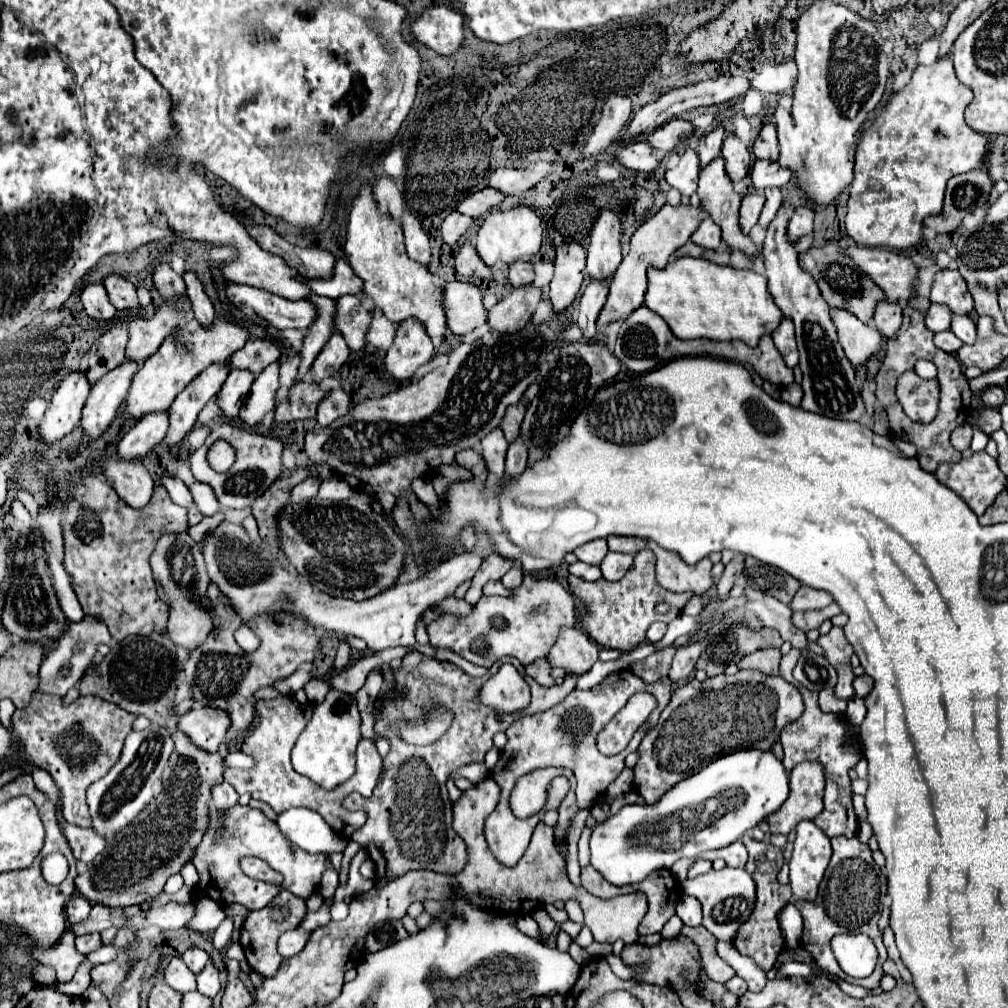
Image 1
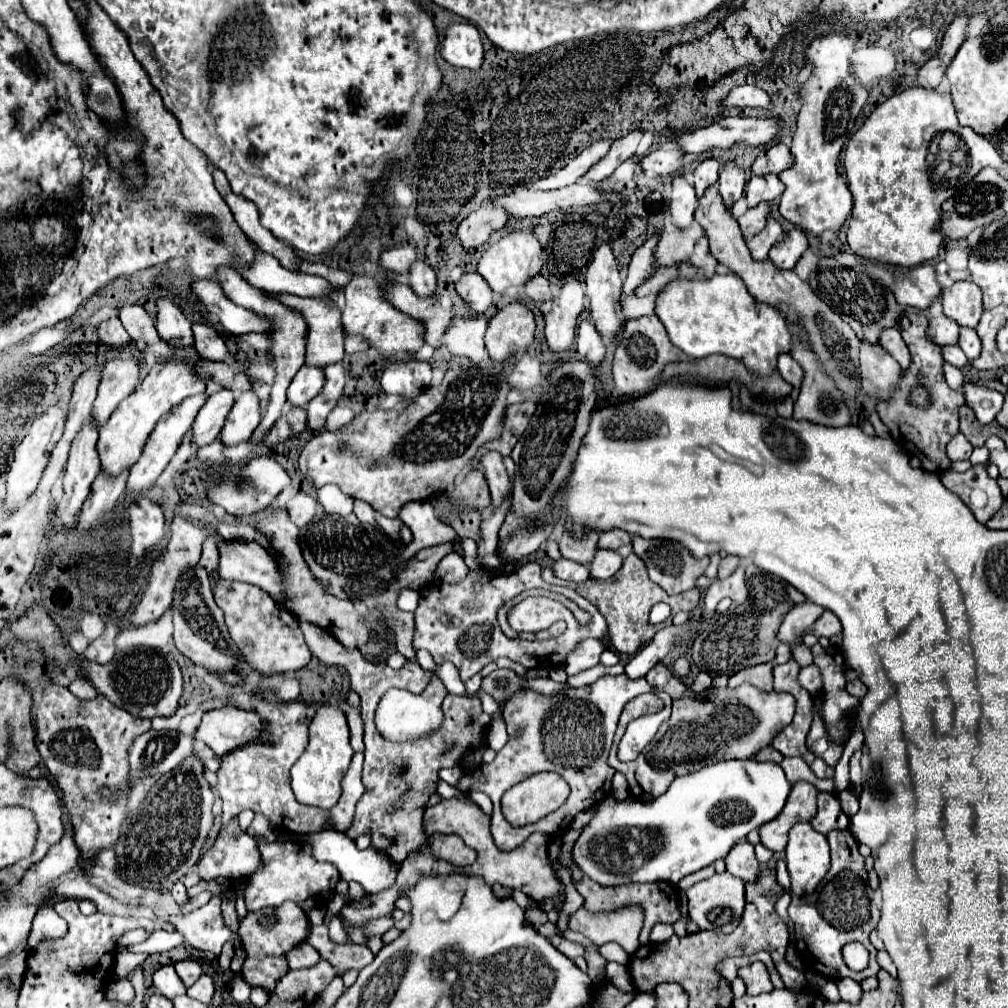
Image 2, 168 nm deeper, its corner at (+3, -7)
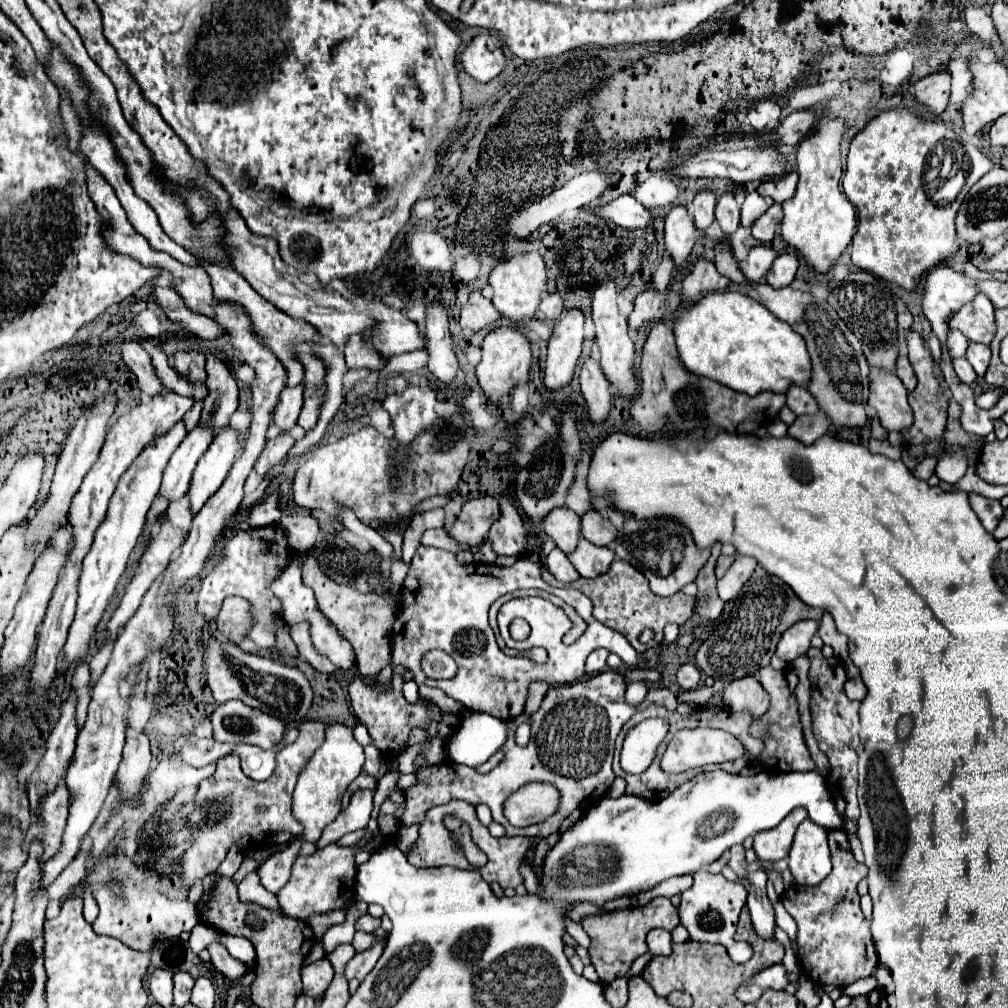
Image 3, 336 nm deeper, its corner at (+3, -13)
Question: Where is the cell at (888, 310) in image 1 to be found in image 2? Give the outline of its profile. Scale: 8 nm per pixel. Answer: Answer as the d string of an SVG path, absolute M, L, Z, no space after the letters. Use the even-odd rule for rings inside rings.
M886 328L882 334L880 334L880 340L878 340L892 356L894 360L902 366L902 368L908 368L910 364L910 354L908 354L908 348L900 336L900 330L898 328Z

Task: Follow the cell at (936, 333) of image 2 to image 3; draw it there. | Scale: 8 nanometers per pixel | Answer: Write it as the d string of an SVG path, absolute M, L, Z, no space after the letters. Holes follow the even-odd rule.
M950 330L946 344L948 344L948 350L950 350L952 358L962 358L966 354L966 350L968 350L966 336L962 336L960 332L954 332L954 330Z

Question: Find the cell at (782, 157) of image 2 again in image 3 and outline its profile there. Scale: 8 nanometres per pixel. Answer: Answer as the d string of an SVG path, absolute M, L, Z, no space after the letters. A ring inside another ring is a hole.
M792 170L792 172L788 172L786 176L782 176L778 180L762 182L760 188L758 188L758 194L760 196L770 196L774 202L782 204L782 202L786 202L794 196L796 184L798 184L798 174Z

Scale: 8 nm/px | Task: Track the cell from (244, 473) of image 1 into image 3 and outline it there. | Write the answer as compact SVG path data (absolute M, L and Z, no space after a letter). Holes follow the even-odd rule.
M270 494L266 500L262 500L260 504L252 506L250 514L248 514L248 524L250 526L266 526L276 522L282 512L280 512L280 496L278 494Z

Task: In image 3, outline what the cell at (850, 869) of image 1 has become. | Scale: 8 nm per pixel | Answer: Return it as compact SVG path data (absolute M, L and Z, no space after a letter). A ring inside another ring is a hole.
M842 830L828 834L832 872L818 886L790 886L782 894L782 904L786 912L798 924L798 946L800 962L806 976L818 986L834 984L836 988L846 988L852 982L872 976L878 964L876 948L870 934L870 920L862 916L860 896L856 886L866 878L866 864L858 864L852 856L850 844Z

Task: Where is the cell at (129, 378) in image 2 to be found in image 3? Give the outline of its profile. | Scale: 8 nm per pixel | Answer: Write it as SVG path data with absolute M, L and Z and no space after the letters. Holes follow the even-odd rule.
M112 396L104 398L104 400L98 400L90 410L86 410L74 430L70 432L66 444L64 444L64 450L62 450L62 456L56 464L56 474L54 474L54 480L52 480L52 486L50 486L50 494L48 498L42 502L42 506L38 508L38 512L34 514L34 518L30 520L28 524L28 532L26 532L26 546L34 550L34 556L38 558L50 544L54 532L58 528L62 528L66 524L66 516L68 516L68 508L70 508L70 502L74 498L74 494L78 492L80 484L82 484L82 478L88 474L88 470L92 468L92 464L96 462L98 458L98 452L104 444L104 432L106 432L106 422L110 420L110 416L114 414L114 408L116 408L116 400Z

